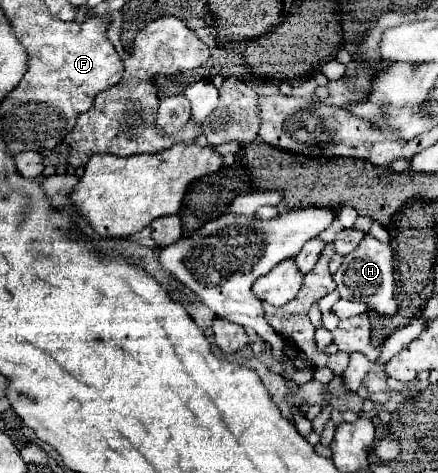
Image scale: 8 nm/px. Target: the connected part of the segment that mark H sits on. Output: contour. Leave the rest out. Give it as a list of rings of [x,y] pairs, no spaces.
[[[366,236],[354,252],[344,256],[338,272],[334,274],[334,282],[342,300],[362,302],[380,316],[392,316],[396,312],[396,302],[394,302],[396,286],[394,286],[394,266],[392,266],[390,244],[384,244],[384,242],[378,242],[376,238]]]

